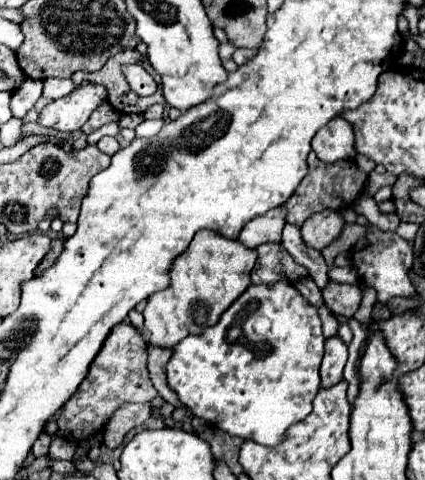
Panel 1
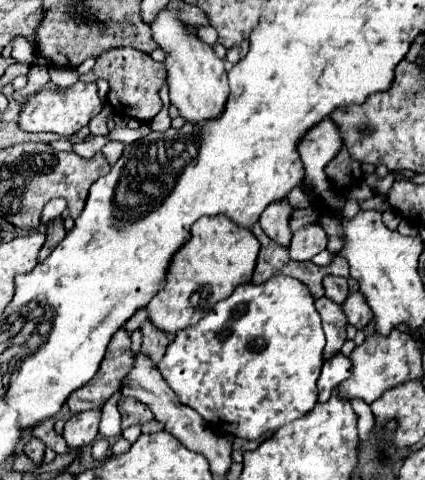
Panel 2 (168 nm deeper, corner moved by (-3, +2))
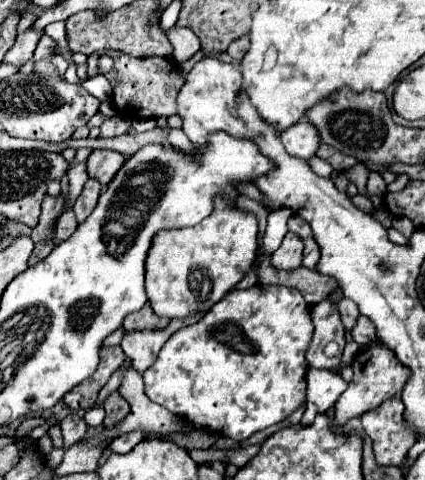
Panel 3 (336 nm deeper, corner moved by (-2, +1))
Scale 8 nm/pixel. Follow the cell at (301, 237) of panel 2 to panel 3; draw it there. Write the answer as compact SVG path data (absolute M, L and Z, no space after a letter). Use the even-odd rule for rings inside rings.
M289 231L283 237L281 247L273 253L271 263L277 269L297 269L297 267L301 267L301 261L303 261L303 247L305 247L303 239L297 233Z

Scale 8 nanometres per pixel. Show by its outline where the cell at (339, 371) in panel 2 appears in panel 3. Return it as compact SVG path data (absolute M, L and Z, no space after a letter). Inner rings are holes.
M309 369L307 373L307 411L301 419L303 425L313 423L317 413L323 413L335 405L341 393L347 389L347 381L329 369Z

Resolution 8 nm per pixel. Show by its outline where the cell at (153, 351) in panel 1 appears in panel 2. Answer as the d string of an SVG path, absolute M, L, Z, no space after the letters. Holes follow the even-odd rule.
M148 318L142 322L142 326L140 326L140 332L142 332L142 354L146 354L146 356L150 356L156 364L158 364L158 360L164 356L164 352L166 352L166 346L174 340L174 334L170 334L170 332L162 332L162 330L158 330Z

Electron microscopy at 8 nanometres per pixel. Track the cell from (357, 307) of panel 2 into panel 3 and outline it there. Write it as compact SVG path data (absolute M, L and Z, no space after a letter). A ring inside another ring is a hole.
M359 315L357 325L351 329L351 335L353 335L355 343L359 343L359 345L367 345L369 341L375 339L375 325L369 321L369 317Z

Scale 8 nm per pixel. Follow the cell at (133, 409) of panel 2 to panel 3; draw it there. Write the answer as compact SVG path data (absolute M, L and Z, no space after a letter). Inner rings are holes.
M111 393L103 405L105 409L105 427L113 429L115 425L119 425L127 415L129 415L129 403L119 395L119 393Z

